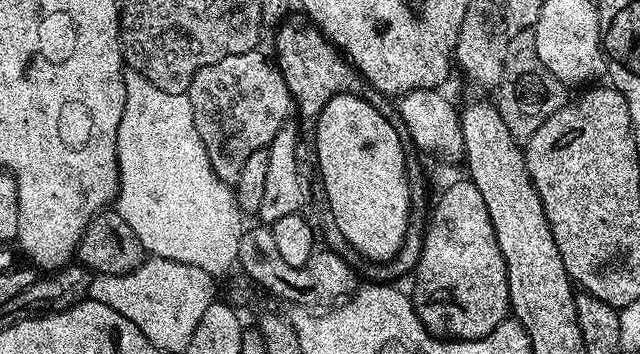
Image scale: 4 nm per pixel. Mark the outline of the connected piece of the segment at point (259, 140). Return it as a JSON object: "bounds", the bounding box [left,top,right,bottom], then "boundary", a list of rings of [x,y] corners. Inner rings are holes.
{"bounds":[187,48,294,183],"boundary":[[[254,48],[242,55],[230,55],[226,59],[218,59],[218,63],[210,63],[210,67],[202,67],[192,76],[187,92],[190,107],[194,111],[194,127],[210,155],[212,170],[219,175],[220,180],[229,183],[234,183],[238,179],[242,163],[246,163],[246,159],[250,159],[254,151],[267,149],[274,135],[278,135],[278,131],[289,120],[288,108],[293,108],[294,105],[279,65],[269,54],[267,57],[260,52],[259,48]]]}

